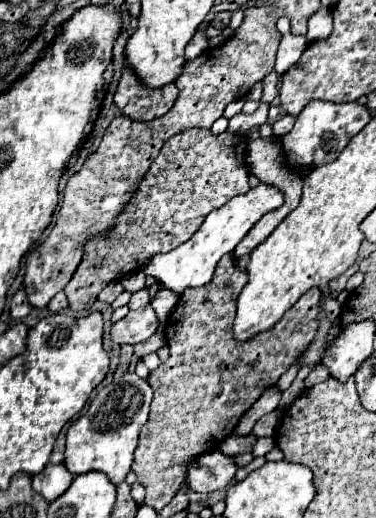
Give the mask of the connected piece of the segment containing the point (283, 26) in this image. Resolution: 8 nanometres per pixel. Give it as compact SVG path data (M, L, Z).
M285 16L279 18L277 22L277 29L282 34L281 44L277 50L277 62L275 62L275 72L279 74L285 74L289 66L293 66L307 48L305 36L293 36L289 23L289 19Z

